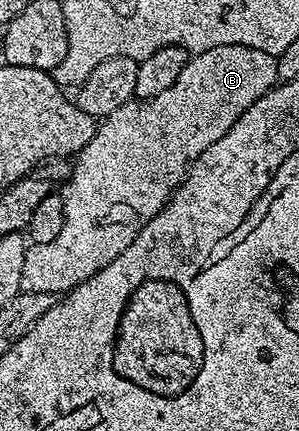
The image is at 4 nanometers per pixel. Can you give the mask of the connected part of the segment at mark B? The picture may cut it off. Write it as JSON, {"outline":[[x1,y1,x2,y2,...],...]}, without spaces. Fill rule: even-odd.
{"outline":[[223,44,219,48,211,48,202,54,192,55,189,63,183,68,183,72,179,72,175,84,171,84,171,88,166,88,164,92,159,92,159,96,129,101,122,107,115,109,115,112,101,118,95,136,91,136,91,144,87,144,87,148,83,148,75,155,69,176,65,179,63,189,60,191,63,200,63,228,60,229,59,236,51,241,51,244,30,245,25,251,23,280,21,281,22,291,47,292,48,294,64,296,79,284,83,284,83,280,95,276,95,272,107,268,107,264,111,264,111,260,115,260,115,256,122,254,127,248,127,244,131,244,131,240,135,240,135,236,139,236,141,229,169,203,169,197,177,191,178,184,185,178,189,164,195,161,207,148,211,148,211,144,215,144,215,140,223,137,235,124,235,120,239,120,239,116,243,116,243,112,247,112,247,108,251,108,251,104,255,104,255,100,262,98,267,91,272,90,276,85,278,85,277,59,274,55,263,52,259,48,247,48,243,44]]}

